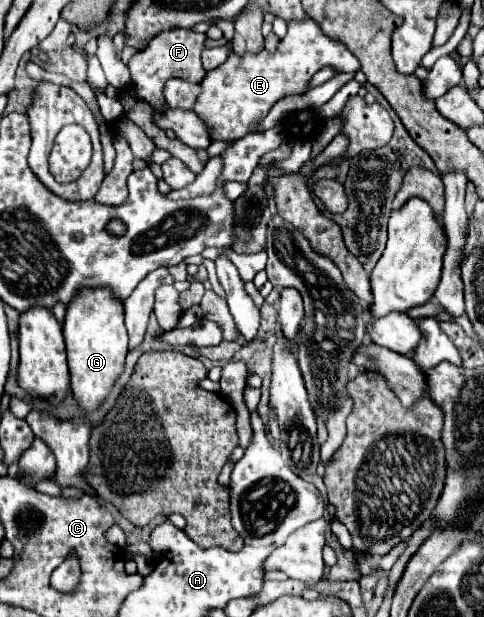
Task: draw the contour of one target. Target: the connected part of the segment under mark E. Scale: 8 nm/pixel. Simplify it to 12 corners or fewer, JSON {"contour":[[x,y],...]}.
{"contour":[[312,19],[208,71],[194,111],[240,139],[318,69],[360,69]]}

